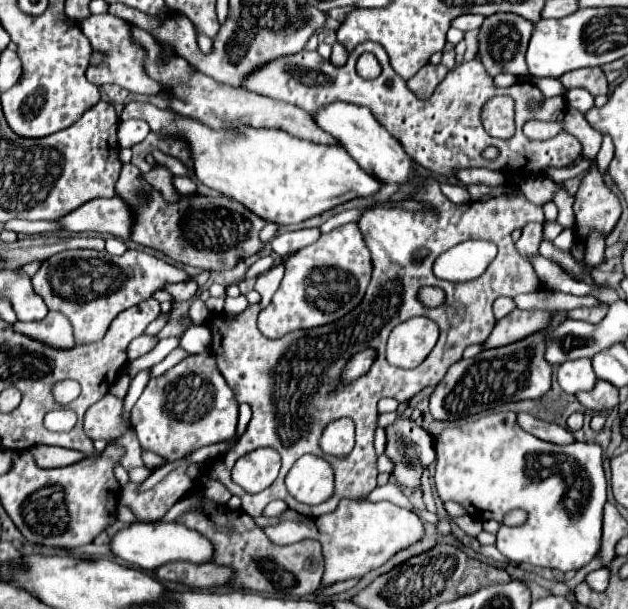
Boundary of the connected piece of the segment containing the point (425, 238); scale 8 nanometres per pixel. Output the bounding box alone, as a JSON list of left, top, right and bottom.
[121,178,543,522]

